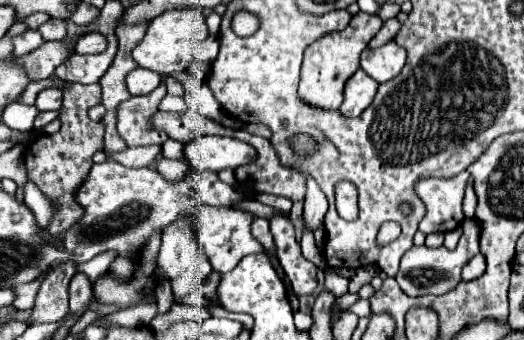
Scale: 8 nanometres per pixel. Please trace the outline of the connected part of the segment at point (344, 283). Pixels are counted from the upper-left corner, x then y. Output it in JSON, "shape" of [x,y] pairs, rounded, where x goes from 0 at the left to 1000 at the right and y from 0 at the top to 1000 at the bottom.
{"shape":[[[622,806],[615,847],[626,853],[626,859],[634,859],[637,876],[645,882],[649,871],[656,871],[656,865],[664,862],[664,835],[666,824],[645,812],[645,806]]]}

